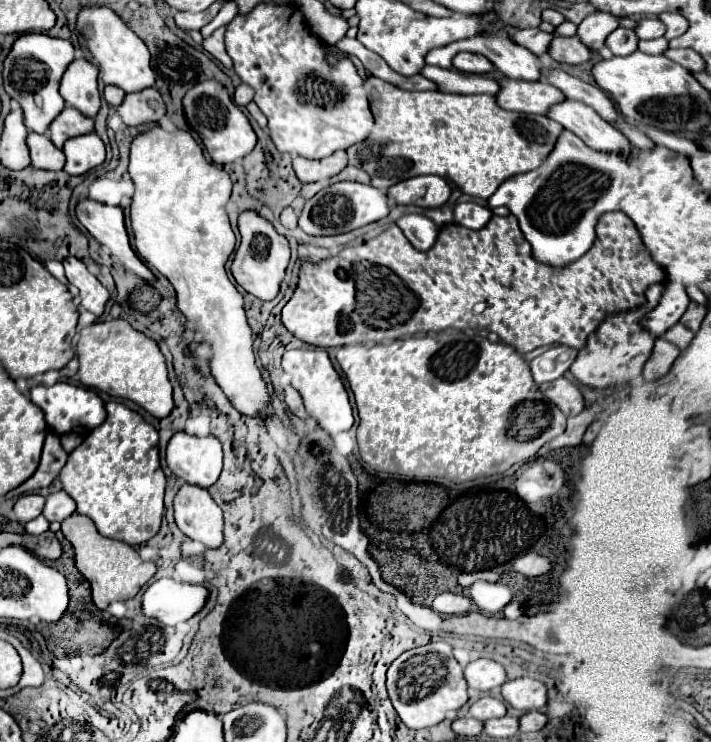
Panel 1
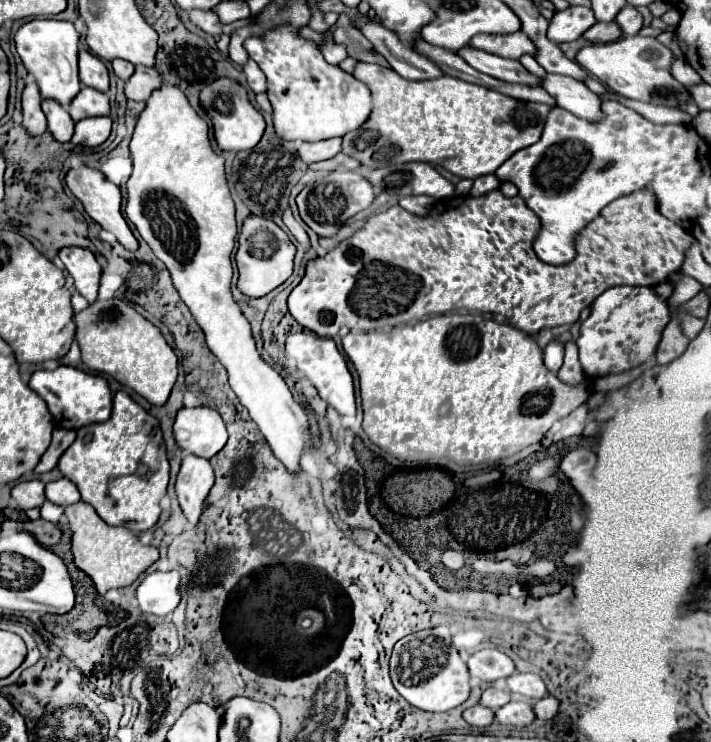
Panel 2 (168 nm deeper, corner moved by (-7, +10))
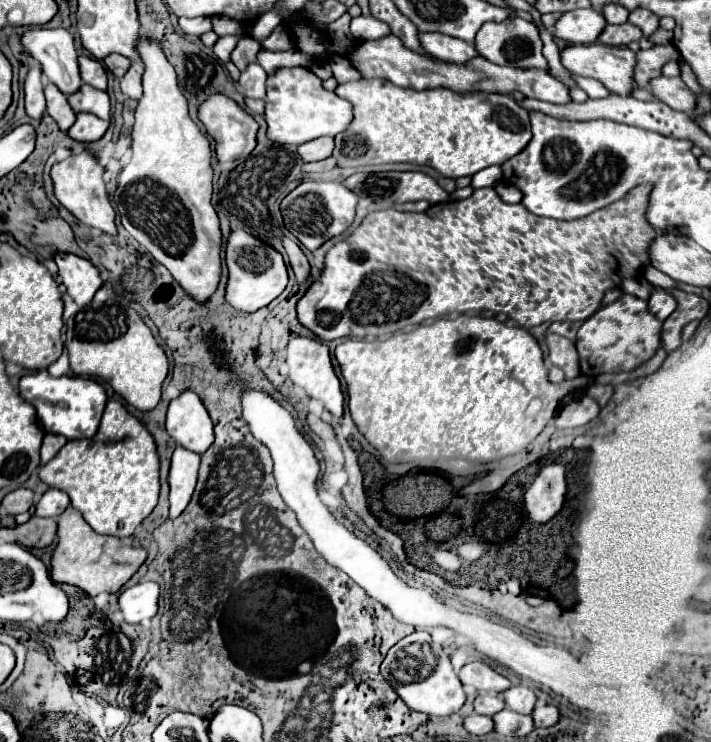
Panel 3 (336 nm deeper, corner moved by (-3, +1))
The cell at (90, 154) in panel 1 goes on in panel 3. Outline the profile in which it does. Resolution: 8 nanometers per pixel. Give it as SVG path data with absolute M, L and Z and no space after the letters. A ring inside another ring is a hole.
M79 113L75 125L67 133L71 139L81 143L93 143L99 141L109 127L109 121L103 121L99 117L91 117L91 113Z

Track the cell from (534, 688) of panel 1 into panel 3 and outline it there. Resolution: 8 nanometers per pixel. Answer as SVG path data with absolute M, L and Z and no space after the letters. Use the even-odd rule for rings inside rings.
M513 685L507 691L503 691L503 699L509 709L515 709L517 713L531 713L535 707L535 693L527 685Z

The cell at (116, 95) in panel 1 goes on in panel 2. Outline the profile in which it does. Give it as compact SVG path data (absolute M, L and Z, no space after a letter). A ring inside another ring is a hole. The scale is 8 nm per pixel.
M115 58L113 62L113 70L115 70L115 74L121 78L121 80L129 80L131 78L131 74L133 74L133 64L127 64L127 60L119 60L119 58Z

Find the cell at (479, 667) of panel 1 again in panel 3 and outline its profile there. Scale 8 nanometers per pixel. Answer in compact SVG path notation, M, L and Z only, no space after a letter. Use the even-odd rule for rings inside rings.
M473 661L465 665L459 671L459 679L463 685L473 685L479 693L501 693L511 687L511 681L507 677L503 677L483 661Z

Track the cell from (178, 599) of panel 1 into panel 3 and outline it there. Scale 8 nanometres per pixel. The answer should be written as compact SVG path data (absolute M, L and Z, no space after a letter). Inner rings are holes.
M155 581L137 583L119 595L119 609L127 623L151 621L159 611L161 587Z

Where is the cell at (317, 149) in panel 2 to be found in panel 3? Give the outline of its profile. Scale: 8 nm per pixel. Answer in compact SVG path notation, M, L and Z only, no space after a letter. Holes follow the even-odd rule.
M319 137L315 141L309 141L309 143L303 143L299 145L299 155L305 163L311 163L311 161L323 161L327 157L331 157L331 151L333 151L333 139L331 137Z

